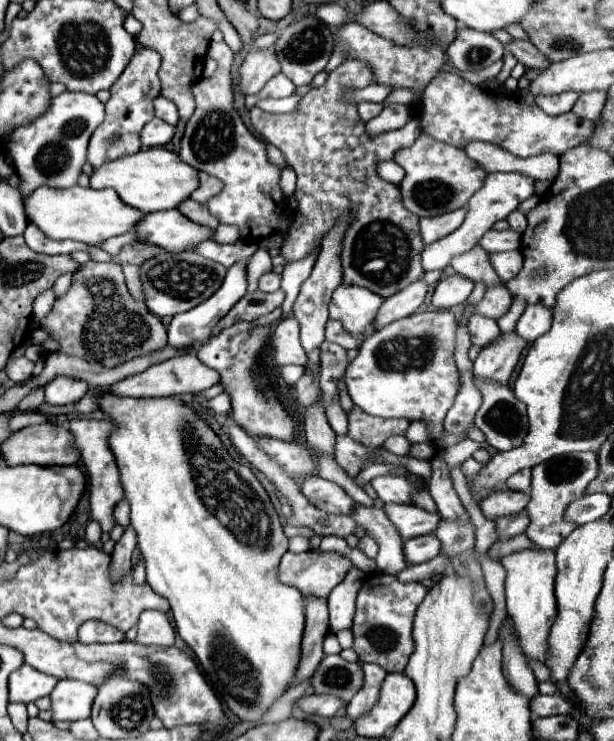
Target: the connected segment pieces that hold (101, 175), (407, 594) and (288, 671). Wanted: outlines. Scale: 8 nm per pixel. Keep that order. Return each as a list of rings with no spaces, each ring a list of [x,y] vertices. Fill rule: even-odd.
[[[146,148],[138,154],[110,160],[90,176],[92,188],[114,188],[116,194],[134,208],[160,208],[170,210],[184,202],[198,188],[198,170],[180,160],[178,154],[166,148]]]
[[[370,572],[356,598],[354,616],[354,652],[362,662],[374,662],[386,672],[402,672],[414,652],[412,624],[418,604],[426,598],[428,588],[420,582],[400,582],[396,576]]]
[[[112,394],[98,396],[98,402],[102,404],[100,410],[106,412],[114,424],[116,430],[110,436],[110,448],[116,456],[116,464],[120,470],[120,480],[124,486],[124,496],[130,502],[130,524],[134,526],[138,534],[138,548],[146,562],[146,582],[152,586],[152,590],[160,596],[164,596],[172,606],[172,616],[176,620],[176,628],[180,638],[194,650],[202,670],[208,674],[208,680],[216,694],[228,704],[230,712],[242,720],[242,722],[260,722],[268,708],[286,694],[290,688],[290,678],[294,678],[294,670],[298,670],[298,658],[302,648],[302,632],[304,632],[304,598],[302,592],[294,586],[286,586],[278,582],[278,562],[282,554],[288,550],[288,538],[282,530],[280,518],[254,476],[254,472],[248,466],[236,464],[230,454],[224,450],[220,438],[204,424],[202,418],[196,416],[194,410],[190,410],[186,404],[182,404],[176,398],[116,398]]]

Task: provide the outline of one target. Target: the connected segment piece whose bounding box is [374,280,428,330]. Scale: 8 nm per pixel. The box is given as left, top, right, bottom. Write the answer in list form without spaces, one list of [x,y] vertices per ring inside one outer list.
[[[416,280],[402,292],[394,294],[392,298],[386,298],[382,304],[382,310],[378,310],[378,318],[374,320],[374,330],[382,328],[394,320],[414,314],[422,306],[426,294],[428,294],[428,286],[422,280]]]

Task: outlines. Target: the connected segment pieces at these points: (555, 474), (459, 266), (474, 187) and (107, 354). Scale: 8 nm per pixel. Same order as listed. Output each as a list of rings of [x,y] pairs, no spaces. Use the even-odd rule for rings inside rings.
[[[562,454],[534,466],[532,470],[532,494],[526,512],[530,514],[528,538],[538,548],[556,548],[576,526],[564,520],[564,510],[570,502],[584,496],[584,488],[598,476],[598,454]]]
[[[480,246],[472,248],[472,250],[466,252],[466,254],[456,256],[456,258],[452,260],[452,268],[454,268],[458,274],[468,276],[468,278],[474,280],[474,282],[482,282],[486,288],[502,284],[502,280],[498,278],[498,274],[494,272],[494,268],[492,268],[490,262],[488,262],[488,254],[486,254]]]
[[[420,132],[412,146],[398,150],[394,154],[394,160],[406,170],[406,176],[402,180],[404,206],[418,216],[436,216],[462,208],[470,196],[482,188],[482,182],[486,178],[486,170],[470,160],[464,150],[442,144],[430,138],[426,132]]]
[[[102,262],[80,266],[68,294],[54,302],[54,308],[42,320],[42,328],[60,342],[60,352],[100,362],[102,366],[118,366],[120,362],[158,350],[168,342],[160,318],[150,314],[146,306],[136,304],[126,292],[122,268],[118,264]]]

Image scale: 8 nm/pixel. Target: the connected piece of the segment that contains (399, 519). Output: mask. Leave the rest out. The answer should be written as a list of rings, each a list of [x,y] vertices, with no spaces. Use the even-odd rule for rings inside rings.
[[[386,504],[384,506],[386,516],[392,520],[392,524],[398,528],[402,538],[416,538],[424,534],[432,534],[442,516],[438,512],[428,512],[416,504]]]

